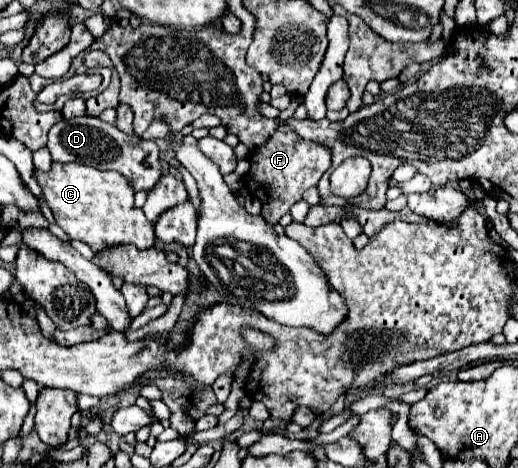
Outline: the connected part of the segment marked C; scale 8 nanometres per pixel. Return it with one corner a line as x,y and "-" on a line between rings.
53,163
49,173
35,171
35,177
57,225
69,233
71,239
87,243
95,253
127,243
137,249
155,245
153,223
145,219
143,209
133,205
133,187
129,187
129,181
117,171
99,171
83,163

